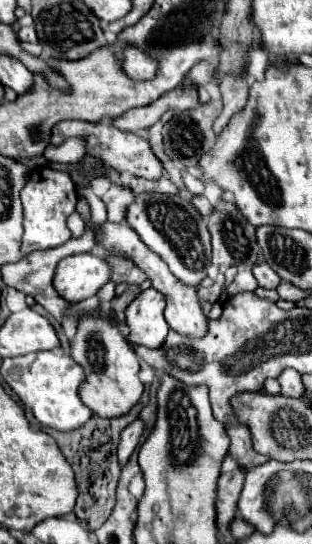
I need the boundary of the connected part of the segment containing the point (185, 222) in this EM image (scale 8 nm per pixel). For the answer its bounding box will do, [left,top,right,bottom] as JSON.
[126,193,212,287]

